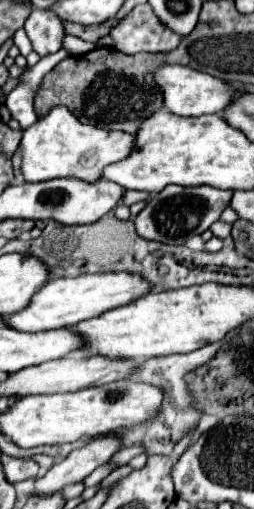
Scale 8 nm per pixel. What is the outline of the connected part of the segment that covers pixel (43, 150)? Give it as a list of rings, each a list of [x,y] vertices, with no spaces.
[[[54,106],[46,116],[40,116],[28,130],[22,132],[20,170],[26,182],[44,182],[64,176],[96,182],[104,166],[118,162],[132,152],[134,140],[134,134],[108,132],[90,124],[82,124],[66,106]]]

